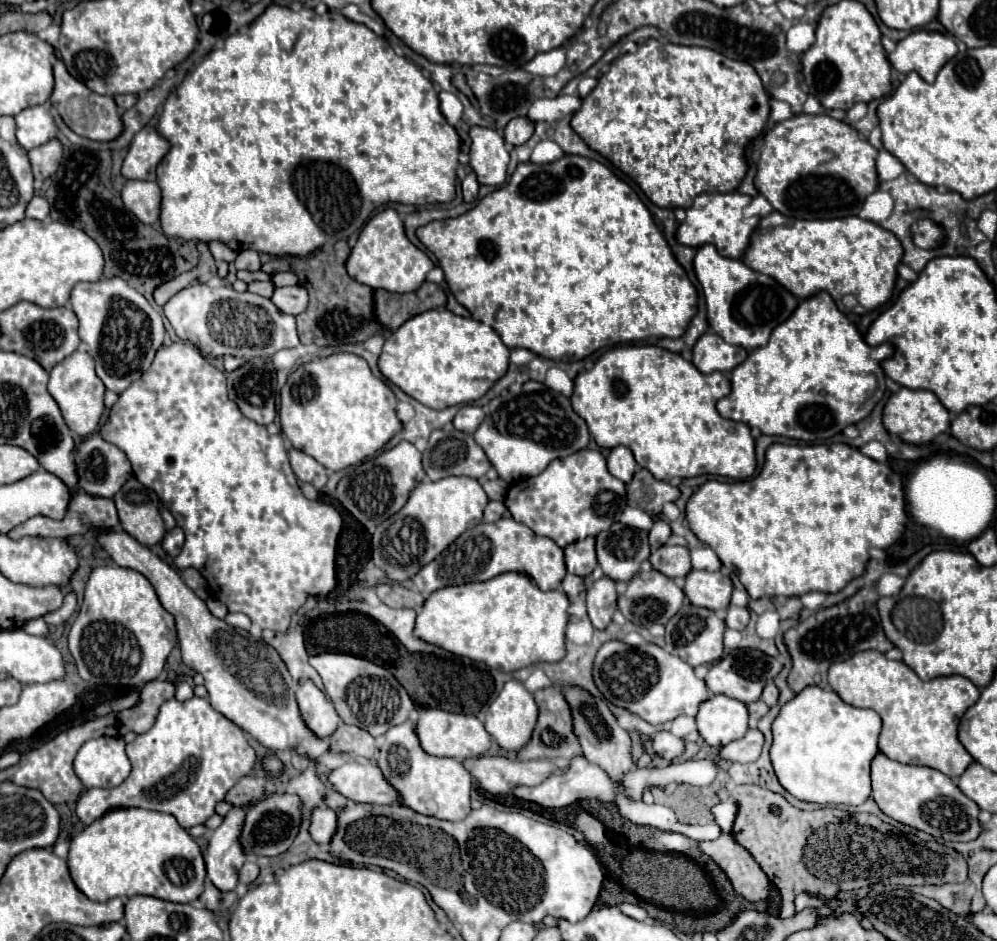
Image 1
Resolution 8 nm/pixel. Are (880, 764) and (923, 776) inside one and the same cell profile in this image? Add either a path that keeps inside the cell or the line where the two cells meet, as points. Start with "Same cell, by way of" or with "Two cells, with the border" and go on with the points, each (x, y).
Same cell, by way of (901, 770)

